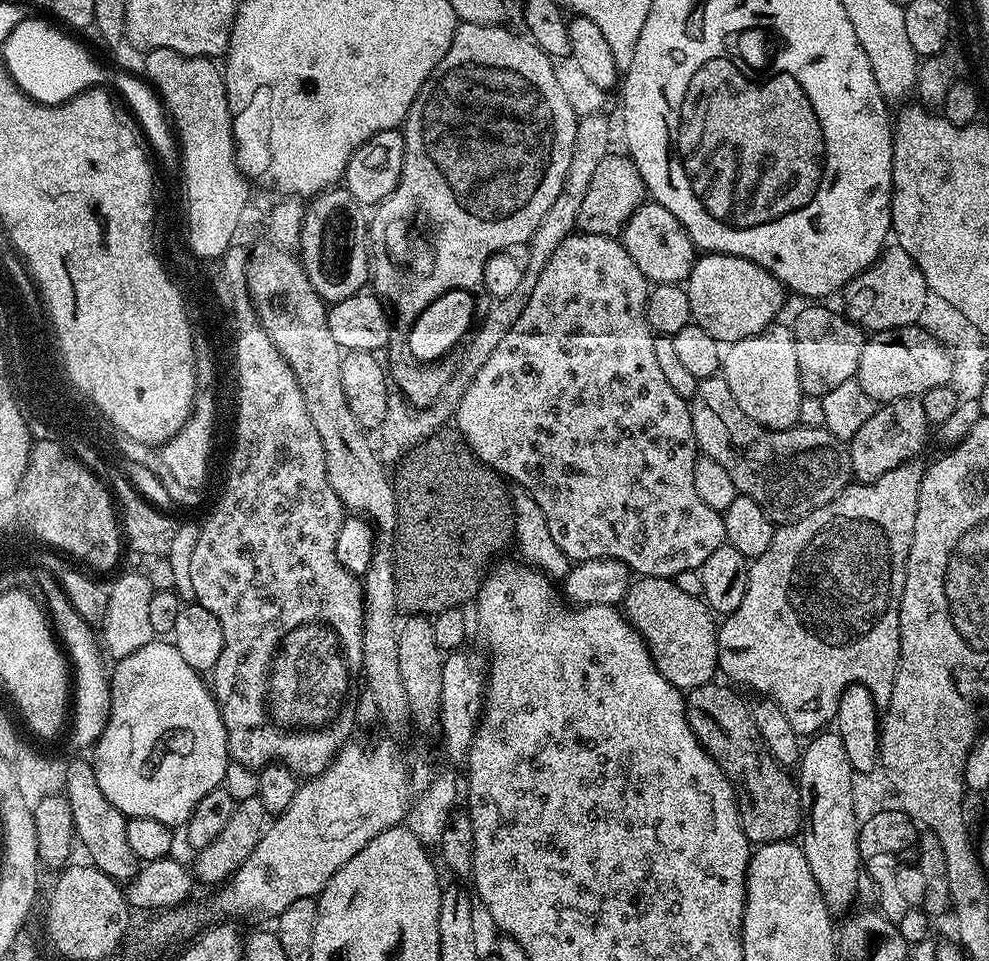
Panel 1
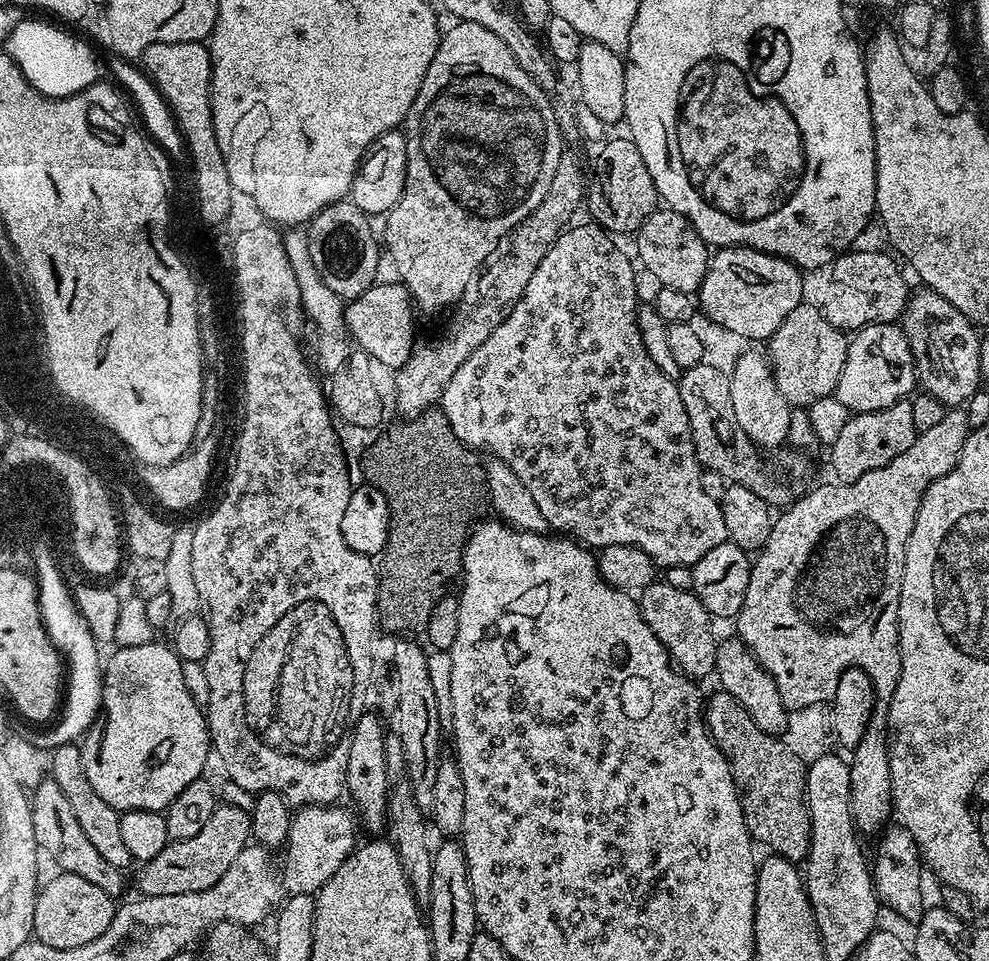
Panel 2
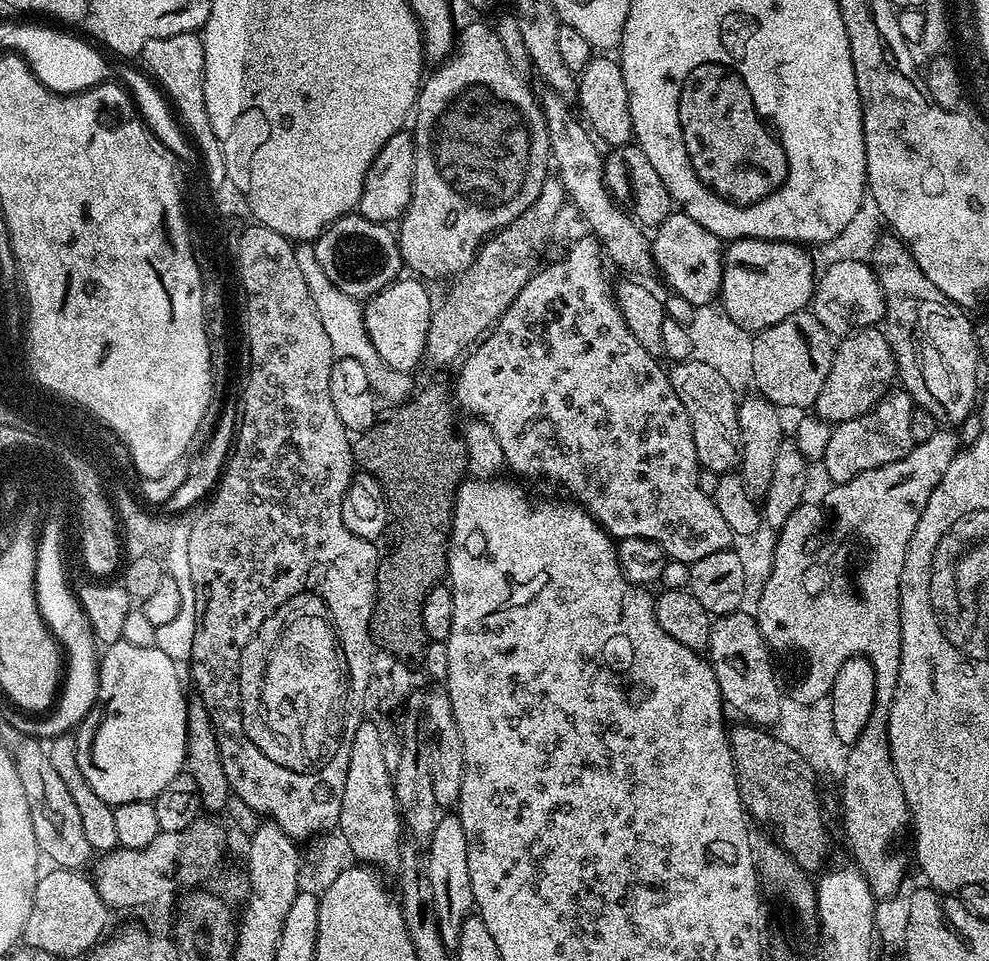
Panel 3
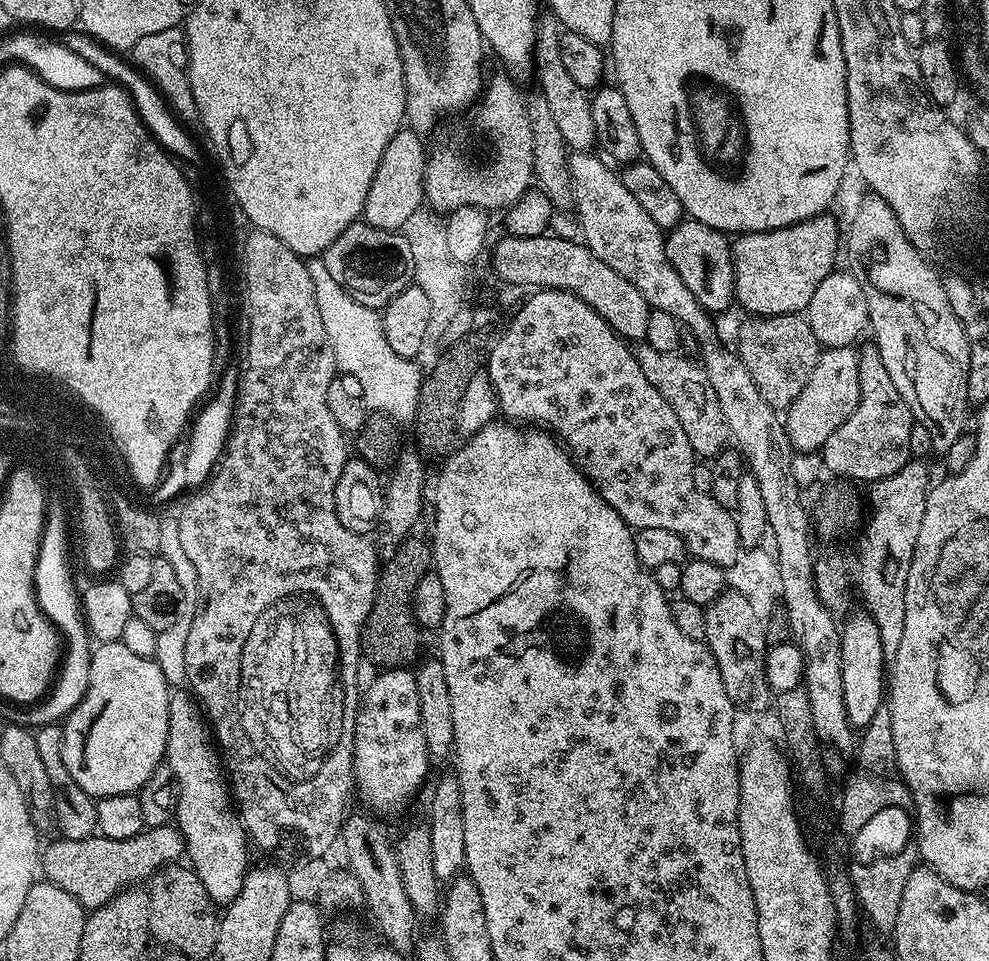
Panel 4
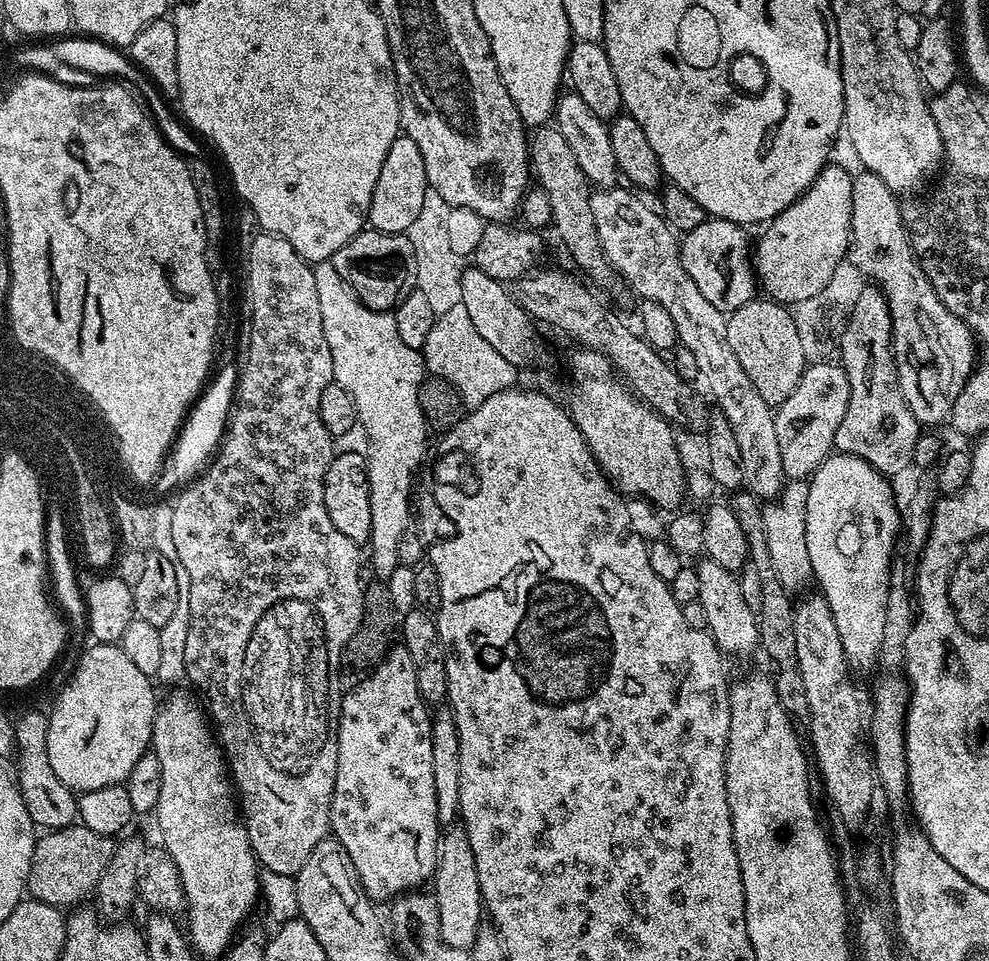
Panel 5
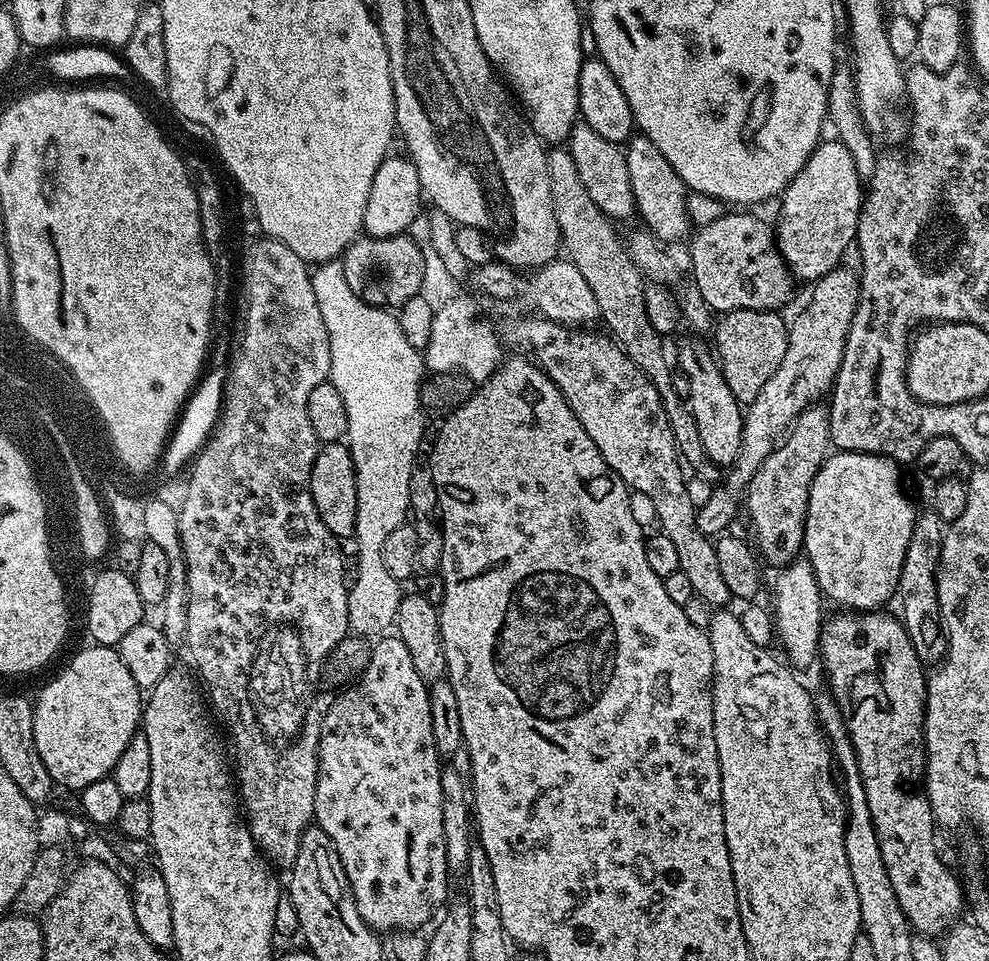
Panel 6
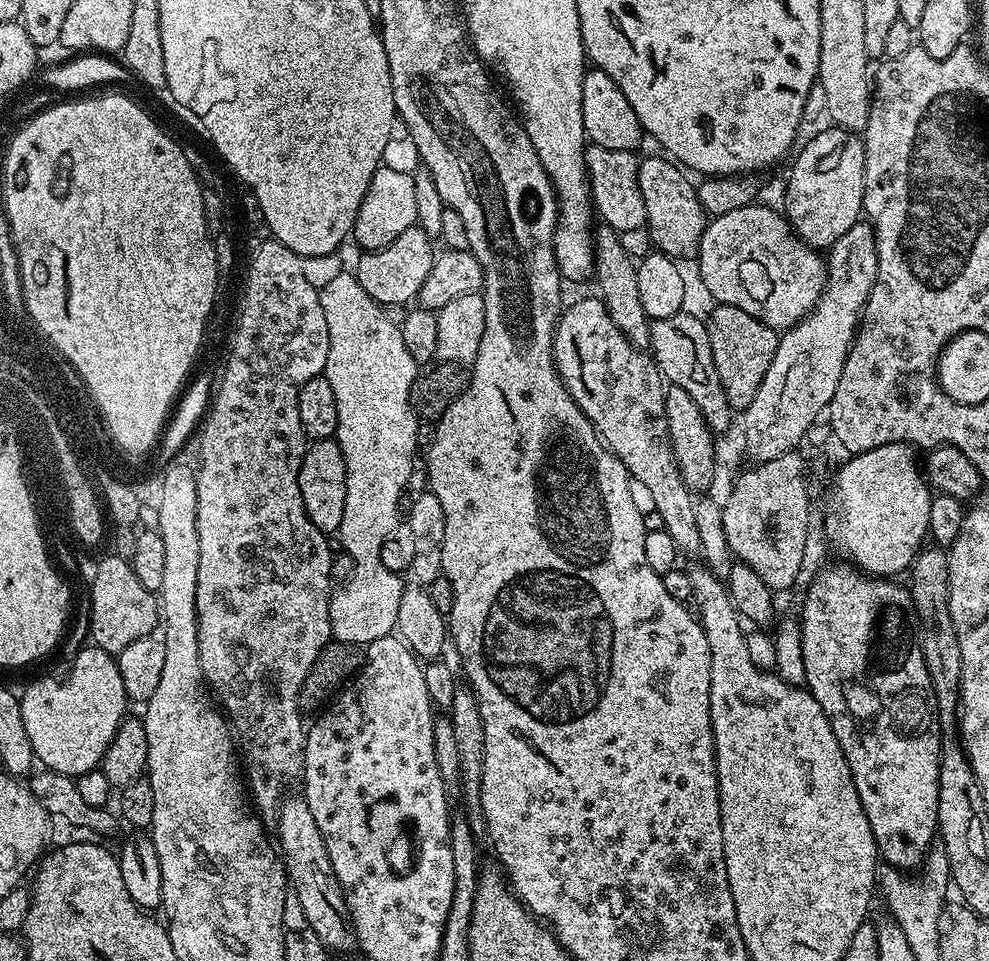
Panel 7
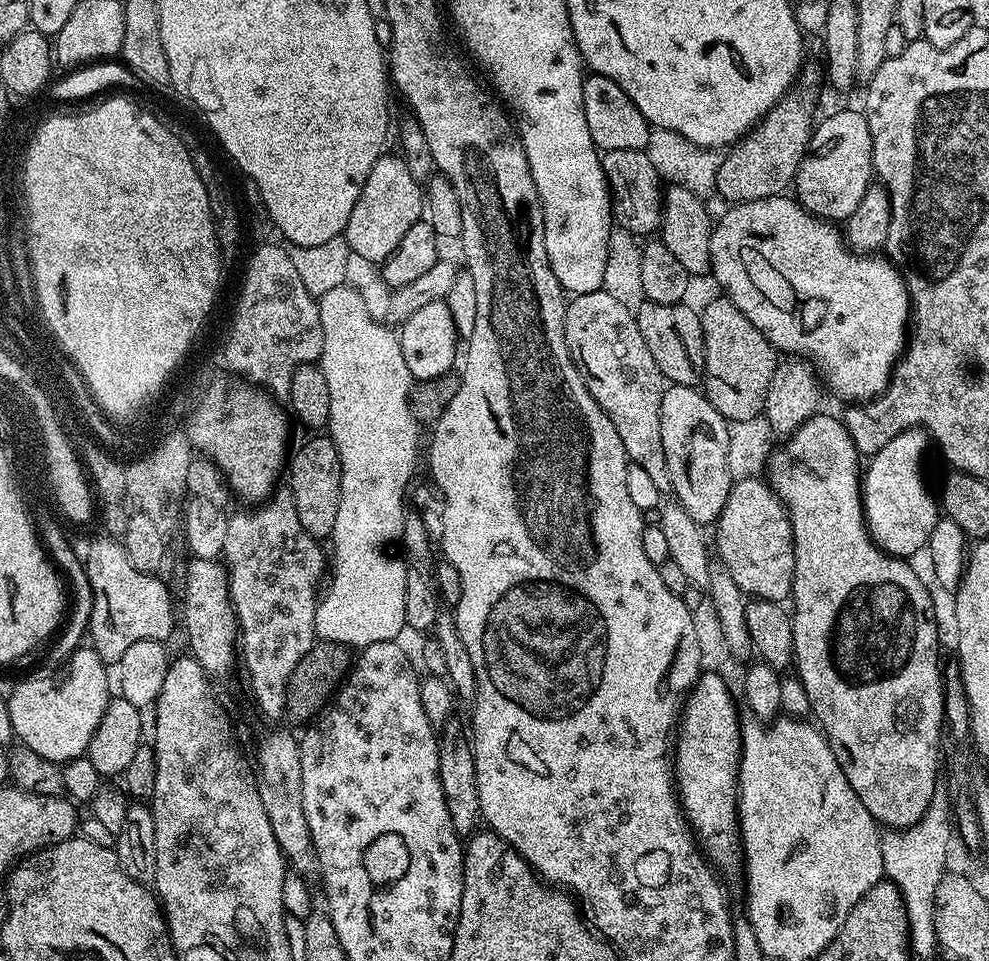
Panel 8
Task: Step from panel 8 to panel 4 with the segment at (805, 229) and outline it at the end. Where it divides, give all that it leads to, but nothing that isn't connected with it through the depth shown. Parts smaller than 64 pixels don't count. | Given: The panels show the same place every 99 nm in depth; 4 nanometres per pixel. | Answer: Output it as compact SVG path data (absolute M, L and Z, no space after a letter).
M691 218L680 221L678 227L667 233L667 254L678 270L678 278L686 282L690 294L710 314L724 312L733 307L736 294L736 267L732 264L732 246L729 237L716 228Z

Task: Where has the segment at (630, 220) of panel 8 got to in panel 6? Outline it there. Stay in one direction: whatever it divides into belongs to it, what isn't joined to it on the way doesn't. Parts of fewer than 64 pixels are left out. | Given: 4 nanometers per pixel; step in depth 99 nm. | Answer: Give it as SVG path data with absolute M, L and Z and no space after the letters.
M577 122L568 136L566 149L573 156L578 175L587 193L590 194L591 201L608 216L608 219L619 222L635 213L634 190L630 190L630 174L626 170L626 158L621 145L606 142L606 138L590 130L590 126Z

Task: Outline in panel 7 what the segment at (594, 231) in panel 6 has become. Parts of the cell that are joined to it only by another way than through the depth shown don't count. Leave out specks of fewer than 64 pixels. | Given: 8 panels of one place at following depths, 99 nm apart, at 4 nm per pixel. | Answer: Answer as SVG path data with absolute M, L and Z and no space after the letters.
M599 225L594 232L593 248L595 250L595 262L593 264L594 280L597 280L600 288L600 299L607 306L607 312L614 319L626 338L636 348L644 350L649 344L649 326L651 321L642 308L642 302L638 297L638 284L636 267L626 254L626 248L622 244L621 235L608 225Z

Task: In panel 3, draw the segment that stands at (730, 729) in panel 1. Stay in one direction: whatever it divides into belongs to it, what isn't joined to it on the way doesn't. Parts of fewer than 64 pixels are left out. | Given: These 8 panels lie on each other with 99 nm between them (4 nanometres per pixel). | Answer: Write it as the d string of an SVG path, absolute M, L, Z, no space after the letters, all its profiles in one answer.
M740 722L736 729L733 727L729 731L728 742L732 746L732 763L736 765L740 797L744 799L749 817L753 821L765 820L776 827L779 847L784 849L801 872L819 873L829 863L832 836L828 833L828 824L820 809L820 792L816 789L818 773L793 747L786 746L763 727Z

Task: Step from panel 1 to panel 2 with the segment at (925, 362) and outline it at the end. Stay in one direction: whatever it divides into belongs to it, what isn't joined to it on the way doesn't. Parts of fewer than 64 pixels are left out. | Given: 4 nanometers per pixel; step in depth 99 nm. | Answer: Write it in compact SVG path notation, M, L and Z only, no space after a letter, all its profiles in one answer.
M896 322L867 324L848 341L846 362L834 397L848 408L849 413L873 412L911 397L917 384L916 361L912 358L912 347L904 329Z

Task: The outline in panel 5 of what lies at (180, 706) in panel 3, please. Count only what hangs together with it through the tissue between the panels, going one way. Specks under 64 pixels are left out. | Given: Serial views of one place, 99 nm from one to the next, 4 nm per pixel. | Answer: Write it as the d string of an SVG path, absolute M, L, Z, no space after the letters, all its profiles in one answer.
M93 643L91 647L81 654L68 685L61 690L52 712L47 713L46 754L50 754L50 766L54 774L58 774L58 782L77 794L102 790L102 786L114 786L127 781L138 758L149 751L158 707L158 695L152 689L153 677L142 674L142 670L138 670L138 666L126 658L119 646Z

